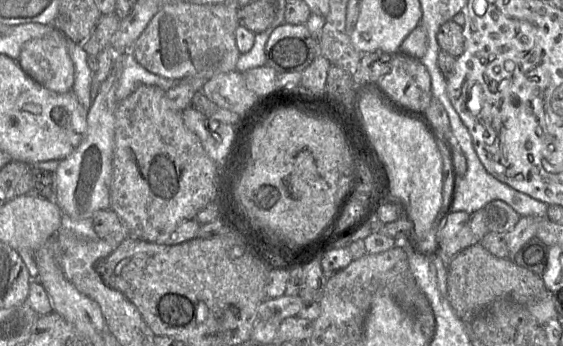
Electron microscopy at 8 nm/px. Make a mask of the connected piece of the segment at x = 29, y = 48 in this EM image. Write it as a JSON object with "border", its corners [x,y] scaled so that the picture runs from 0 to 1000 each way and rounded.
{"border":[[[92,69],[89,75],[92,87],[87,95],[75,107],[57,113],[41,130],[30,179],[52,223],[76,251],[99,269],[115,269],[128,257],[133,197],[119,145],[119,110],[98,75]]]}

